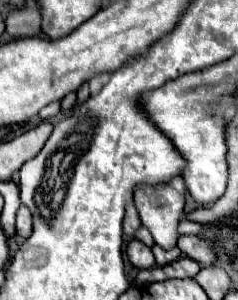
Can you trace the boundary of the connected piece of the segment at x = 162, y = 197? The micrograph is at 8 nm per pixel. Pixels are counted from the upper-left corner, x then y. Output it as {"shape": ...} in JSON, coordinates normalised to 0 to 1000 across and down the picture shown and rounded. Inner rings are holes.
{"shape":[[[710,613],[685,620],[584,620],[567,633],[567,687],[584,700],[601,753],[634,773],[651,813],[693,833],[744,820],[744,753],[769,713],[769,653]]]}

